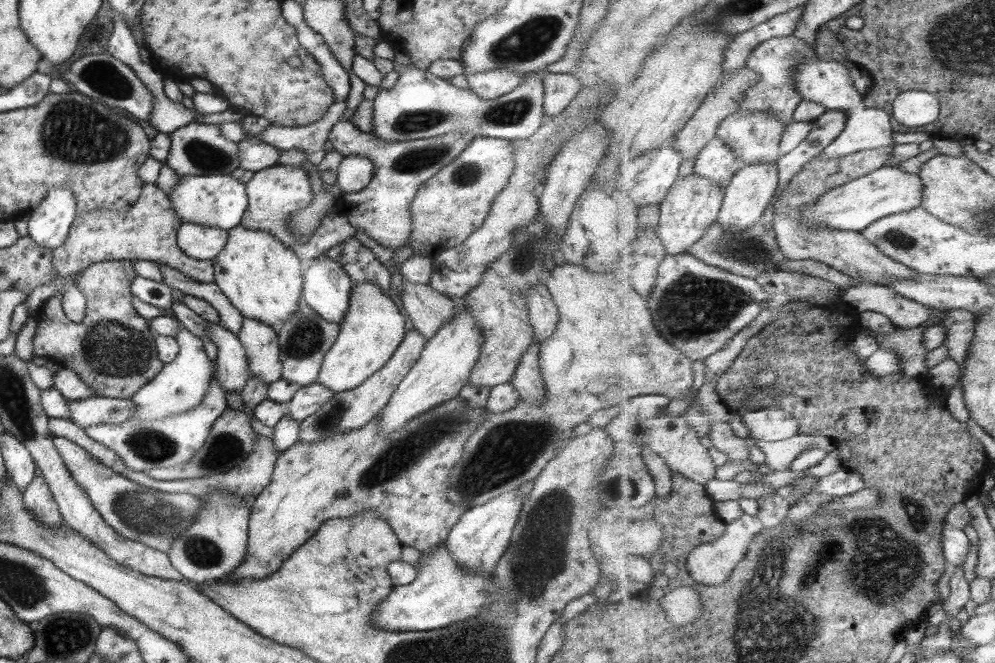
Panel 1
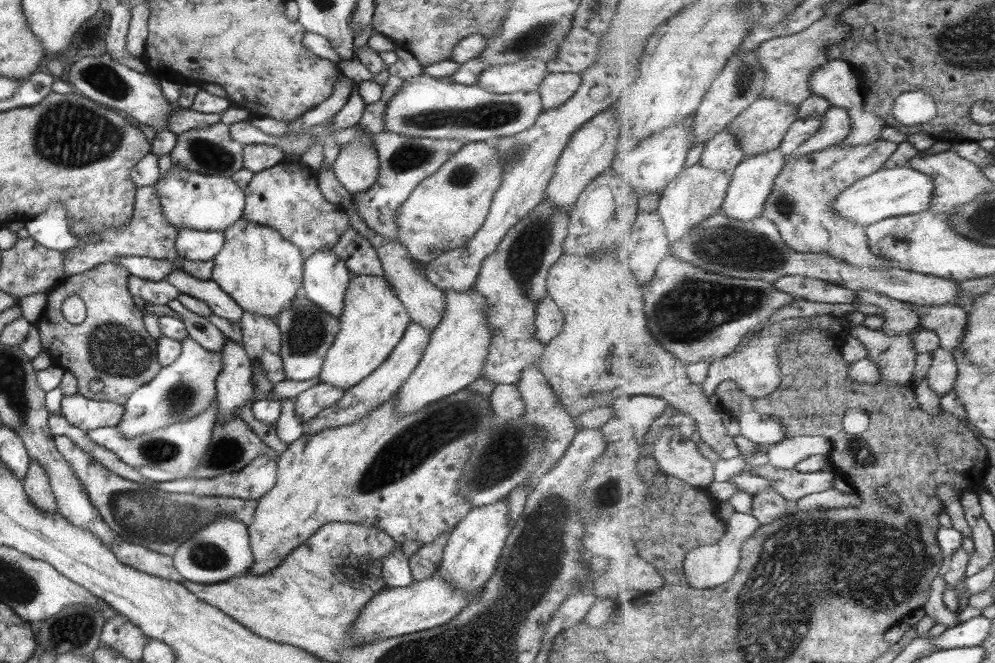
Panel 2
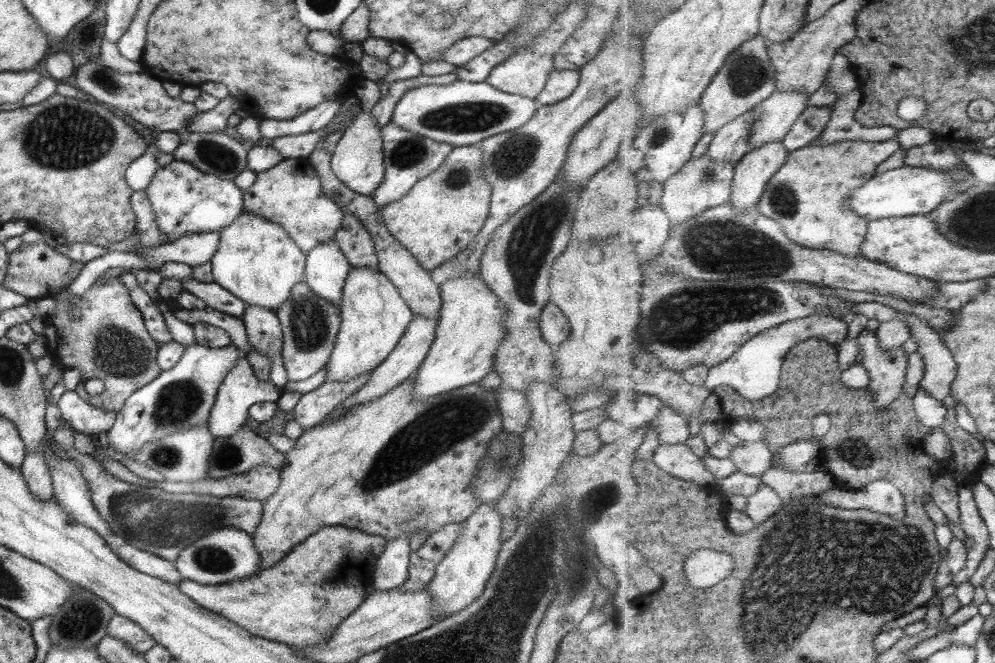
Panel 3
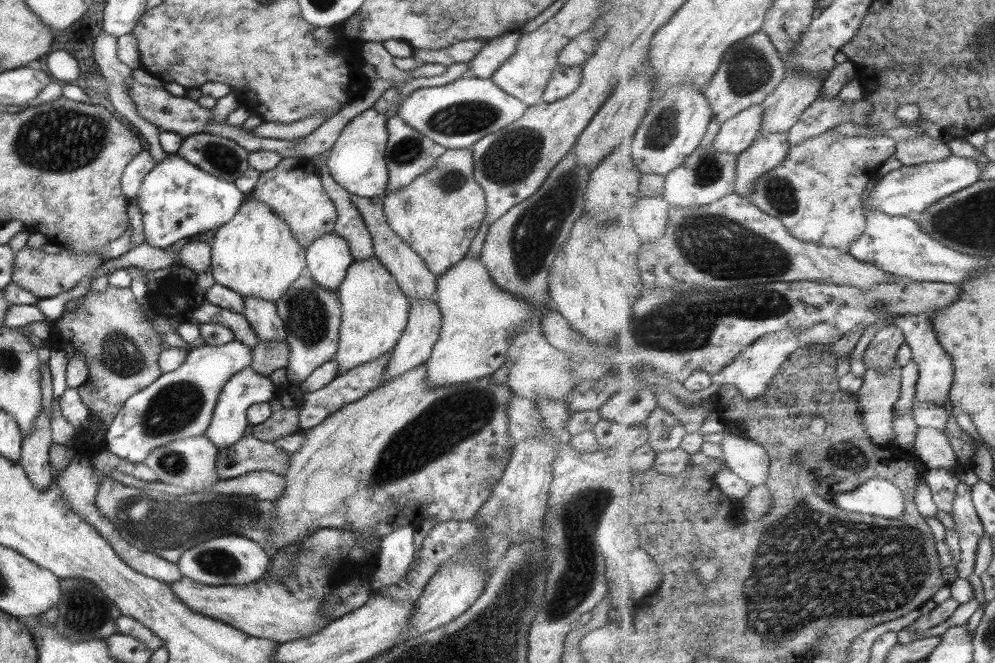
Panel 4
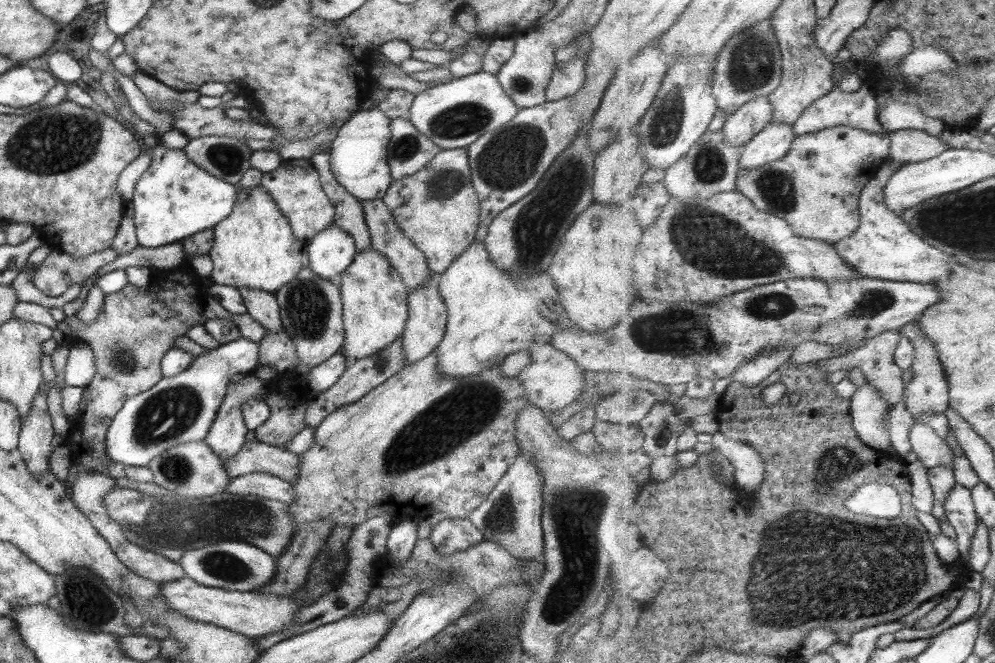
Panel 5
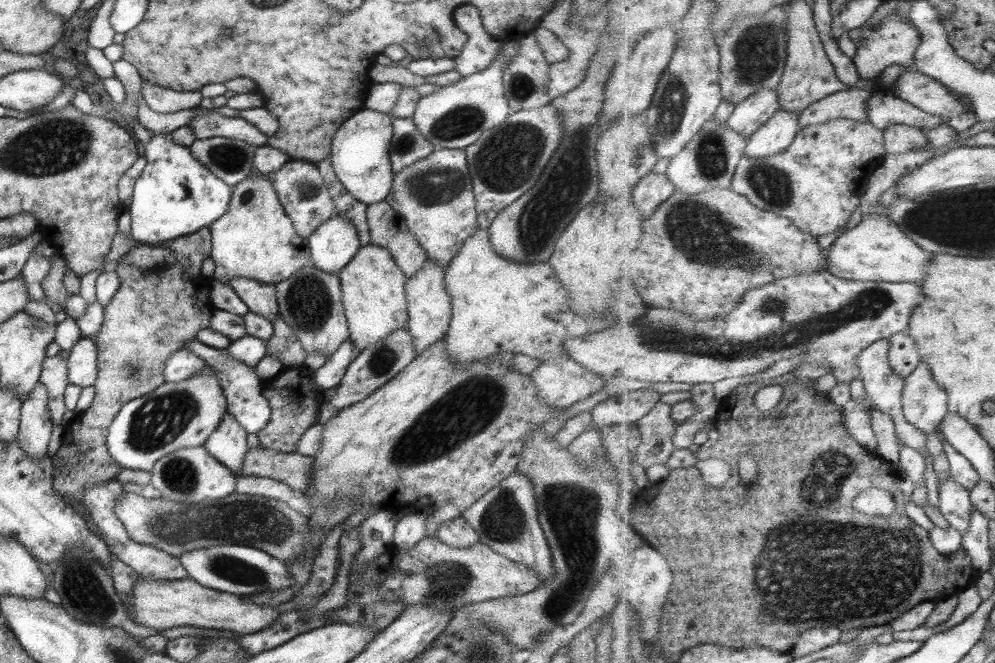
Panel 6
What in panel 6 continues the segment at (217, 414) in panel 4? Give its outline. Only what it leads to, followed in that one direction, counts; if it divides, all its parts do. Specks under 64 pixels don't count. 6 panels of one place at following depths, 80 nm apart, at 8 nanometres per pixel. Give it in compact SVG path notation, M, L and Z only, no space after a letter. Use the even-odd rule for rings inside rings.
M225 411L221 423L202 446L217 462L227 467L235 477L239 477L243 457L249 449L246 436L247 433L239 427L239 423Z

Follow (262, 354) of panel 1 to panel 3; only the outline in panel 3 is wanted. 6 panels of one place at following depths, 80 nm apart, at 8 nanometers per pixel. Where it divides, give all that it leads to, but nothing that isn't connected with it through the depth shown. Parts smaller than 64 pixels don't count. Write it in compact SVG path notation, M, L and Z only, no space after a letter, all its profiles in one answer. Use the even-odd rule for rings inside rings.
M245 306L240 317L247 333L251 352L259 352L272 360L268 381L280 389L288 383L281 357L282 330L275 312L259 306Z

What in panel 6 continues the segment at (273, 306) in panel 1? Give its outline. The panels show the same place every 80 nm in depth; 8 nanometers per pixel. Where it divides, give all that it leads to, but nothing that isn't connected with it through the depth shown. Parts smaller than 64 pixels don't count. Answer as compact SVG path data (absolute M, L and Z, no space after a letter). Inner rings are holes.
M247 175L230 191L227 210L208 226L210 232L209 258L214 262L214 273L211 277L213 280L227 284L227 280L233 280L233 278L247 278L247 280L275 286L279 284L279 281L292 276L298 268L313 264L307 240L294 231L292 220L285 214L270 180L262 175Z

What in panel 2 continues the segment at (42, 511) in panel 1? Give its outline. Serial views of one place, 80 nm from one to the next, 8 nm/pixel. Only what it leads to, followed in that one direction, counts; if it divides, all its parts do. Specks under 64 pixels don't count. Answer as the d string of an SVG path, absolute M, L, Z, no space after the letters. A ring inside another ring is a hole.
M30 460L22 485L27 498L39 511L52 513L56 510L56 500L49 486L48 476L36 460Z

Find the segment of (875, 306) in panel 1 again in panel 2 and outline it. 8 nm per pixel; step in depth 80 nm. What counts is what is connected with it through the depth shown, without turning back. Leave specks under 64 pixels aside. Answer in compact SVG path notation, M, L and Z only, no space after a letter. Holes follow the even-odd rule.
M855 291L857 299L853 306L877 306L883 310L883 324L881 331L887 336L899 337L908 335L921 328L921 315L913 309L913 304L903 303L887 295L881 295L875 291Z

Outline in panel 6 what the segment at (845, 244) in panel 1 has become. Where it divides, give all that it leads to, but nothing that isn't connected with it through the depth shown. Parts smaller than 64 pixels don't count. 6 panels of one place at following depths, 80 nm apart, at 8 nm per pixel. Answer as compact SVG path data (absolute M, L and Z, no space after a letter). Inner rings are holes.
M843 117L800 129L794 143L778 155L762 159L744 156L738 164L730 188L746 196L759 208L790 218L803 232L815 236L831 234L849 224L851 214L862 203L863 188L882 165L886 154L883 129L877 128L871 121Z

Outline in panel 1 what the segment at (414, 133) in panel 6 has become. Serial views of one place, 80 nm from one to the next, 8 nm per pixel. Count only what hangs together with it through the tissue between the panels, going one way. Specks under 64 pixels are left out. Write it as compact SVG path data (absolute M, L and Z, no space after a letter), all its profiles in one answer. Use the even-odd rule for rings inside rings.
M337 121L328 132L327 142L331 148L340 152L341 156L359 155L367 157L374 166L371 182L363 190L344 193L342 199L345 200L345 210L340 213L347 217L349 224L354 229L367 233L367 236L370 236L377 244L396 249L404 246L411 230L408 208L415 191L420 184L423 184L424 180L430 179L439 169L449 164L471 142L473 137L474 134L470 132L448 132L431 138L387 142L371 133L361 132L354 127L351 121Z

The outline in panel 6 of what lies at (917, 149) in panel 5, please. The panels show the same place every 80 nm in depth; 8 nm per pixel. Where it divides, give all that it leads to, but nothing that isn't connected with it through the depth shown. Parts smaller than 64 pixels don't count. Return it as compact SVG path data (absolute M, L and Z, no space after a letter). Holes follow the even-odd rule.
M894 124L884 130L886 152L905 154L911 149L926 149L932 141L921 128L908 124Z

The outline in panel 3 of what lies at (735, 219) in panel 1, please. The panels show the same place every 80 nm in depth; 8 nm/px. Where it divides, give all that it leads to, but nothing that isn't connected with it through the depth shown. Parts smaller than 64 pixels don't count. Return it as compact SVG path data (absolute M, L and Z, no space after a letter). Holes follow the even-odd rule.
M771 141L750 150L735 164L734 186L730 201L738 211L757 209L770 180L787 162L790 153L782 141Z

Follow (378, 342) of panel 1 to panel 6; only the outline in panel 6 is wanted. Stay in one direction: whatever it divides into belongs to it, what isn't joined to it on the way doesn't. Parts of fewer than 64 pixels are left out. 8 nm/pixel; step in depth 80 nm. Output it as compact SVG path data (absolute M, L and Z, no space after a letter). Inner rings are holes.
M371 243L360 246L337 276L343 313L348 326L348 340L357 352L363 352L375 342L387 338L392 330L406 327L406 278L386 248Z

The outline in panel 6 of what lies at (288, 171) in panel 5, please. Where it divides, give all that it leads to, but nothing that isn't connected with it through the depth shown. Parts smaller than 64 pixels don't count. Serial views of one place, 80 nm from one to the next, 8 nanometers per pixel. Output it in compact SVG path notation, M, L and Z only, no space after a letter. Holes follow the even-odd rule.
M288 159L279 170L263 177L271 181L285 214L292 220L294 231L301 238L307 240L319 224L335 215L334 202L314 163Z

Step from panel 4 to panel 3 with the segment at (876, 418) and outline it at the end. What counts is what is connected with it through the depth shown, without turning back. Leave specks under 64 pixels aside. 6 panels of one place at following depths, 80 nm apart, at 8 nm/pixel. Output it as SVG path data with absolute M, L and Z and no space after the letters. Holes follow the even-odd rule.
M875 331L860 332L856 341L864 351L863 363L870 374L868 388L874 392L874 402L883 409L889 407L904 391L909 353L905 346L899 349L883 349Z

